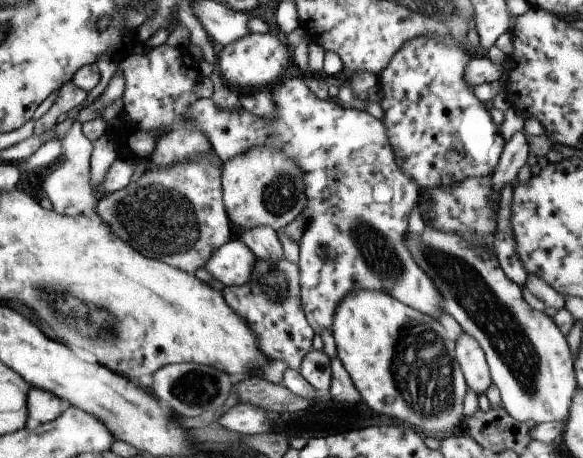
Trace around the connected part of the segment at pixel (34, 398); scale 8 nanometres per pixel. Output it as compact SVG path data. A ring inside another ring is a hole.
M31 388L28 394L28 409L31 412L32 425L55 422L64 413L59 397L38 388Z

